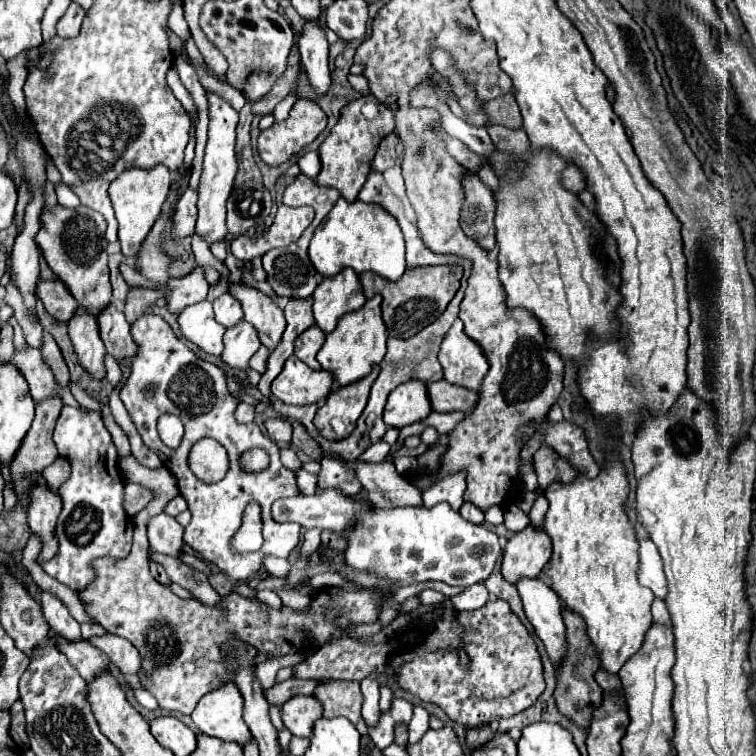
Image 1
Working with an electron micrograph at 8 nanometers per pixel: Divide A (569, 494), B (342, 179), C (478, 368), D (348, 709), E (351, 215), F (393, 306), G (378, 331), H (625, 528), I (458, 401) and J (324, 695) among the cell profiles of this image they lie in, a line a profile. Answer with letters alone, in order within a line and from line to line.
A H
B
C
D J
E
F
G
I

